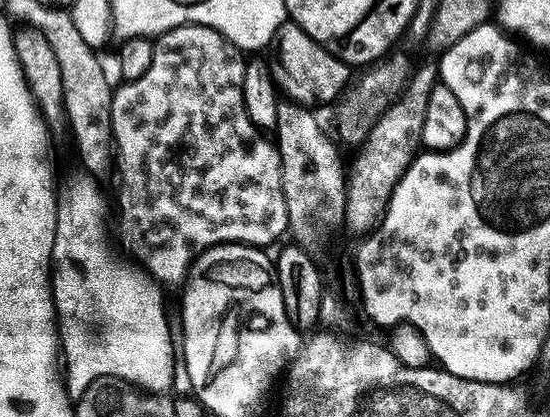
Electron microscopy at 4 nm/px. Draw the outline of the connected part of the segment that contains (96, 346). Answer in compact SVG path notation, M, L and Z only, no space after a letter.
M85 171L72 174L66 181L66 193L64 189L64 196L58 203L52 284L66 387L71 398L77 399L97 377L119 377L148 391L163 393L174 381L174 357L176 361L176 341L170 338L170 321L162 302L164 289L145 269L133 260L118 257L117 251L110 246L106 197L94 181L97 180Z

